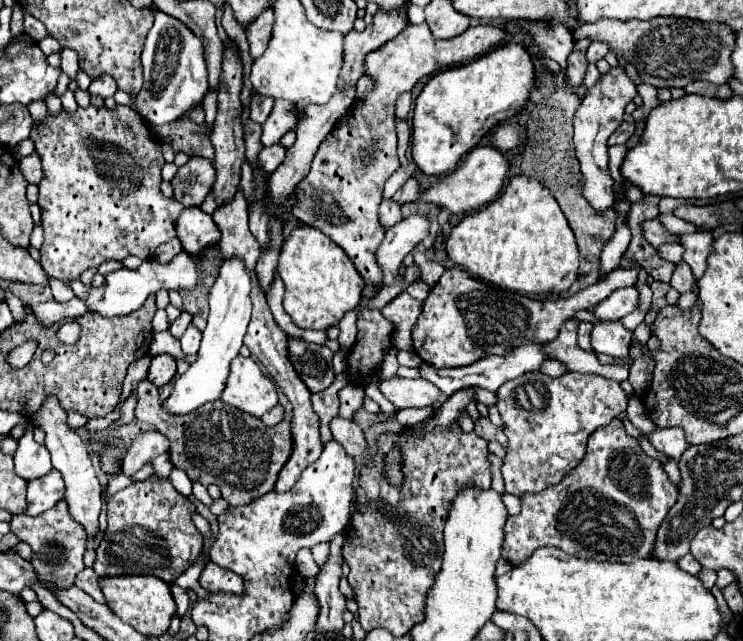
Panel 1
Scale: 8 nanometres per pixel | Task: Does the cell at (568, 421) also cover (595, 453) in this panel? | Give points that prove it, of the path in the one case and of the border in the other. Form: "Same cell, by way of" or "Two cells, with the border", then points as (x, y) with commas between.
Two cells, with the border (563, 477), (568, 471), (577, 467), (577, 464), (584, 458), (588, 437), (598, 427), (608, 425), (617, 417)

